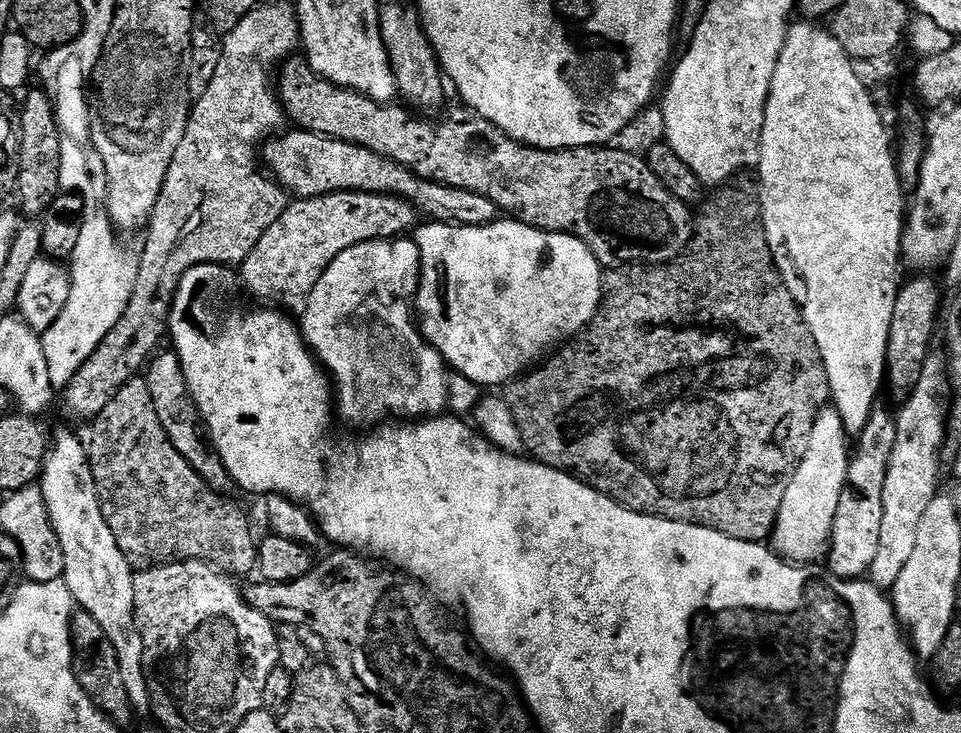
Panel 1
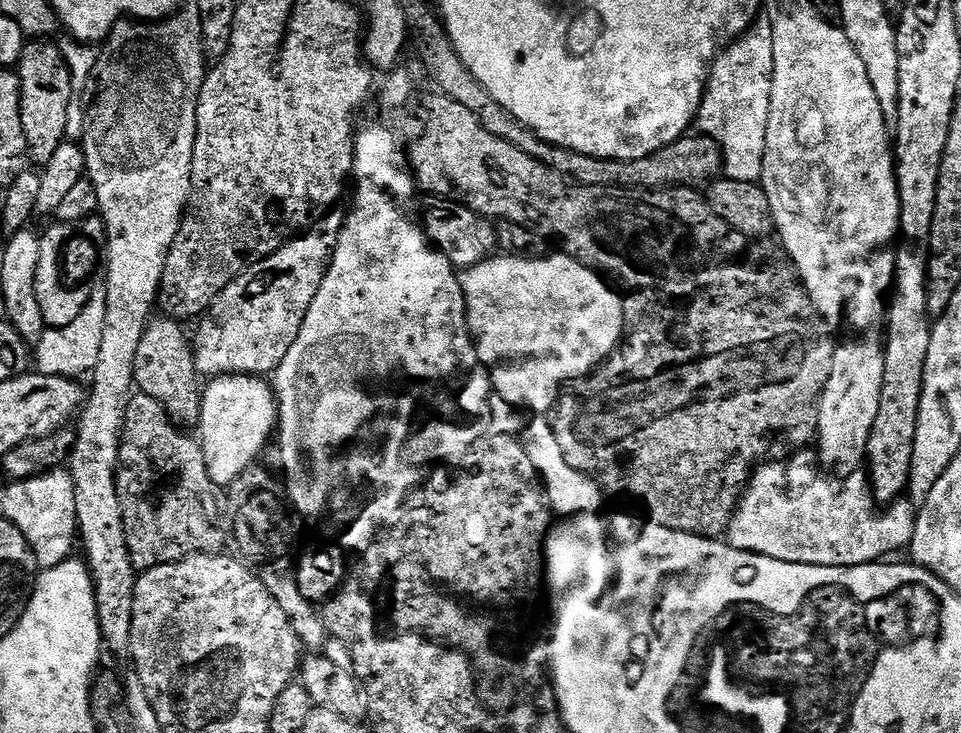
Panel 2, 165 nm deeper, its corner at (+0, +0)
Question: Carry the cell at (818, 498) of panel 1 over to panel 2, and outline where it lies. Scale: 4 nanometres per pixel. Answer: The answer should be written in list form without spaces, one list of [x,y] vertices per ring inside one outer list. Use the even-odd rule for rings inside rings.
[[[848,340],[836,348],[832,365],[828,368],[828,381],[823,381],[814,405],[816,444],[820,447],[821,465],[844,464],[851,456],[865,451],[868,432],[880,401],[880,379],[884,373],[882,348],[879,343]]]

